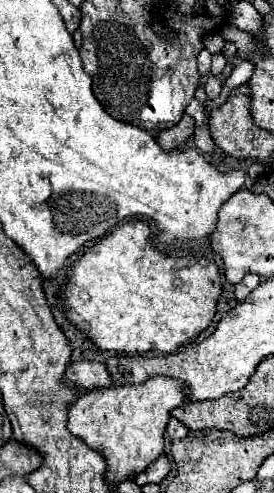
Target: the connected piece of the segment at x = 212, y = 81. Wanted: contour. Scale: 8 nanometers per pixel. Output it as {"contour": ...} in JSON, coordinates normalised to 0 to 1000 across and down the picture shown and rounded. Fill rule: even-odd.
{"contour":[[[766,154],[766,158],[752,162],[752,174],[745,174],[745,183],[752,183],[759,199],[788,203],[788,199],[803,195],[803,183],[810,183],[810,170],[803,170],[803,162],[796,162],[788,154]]]}

